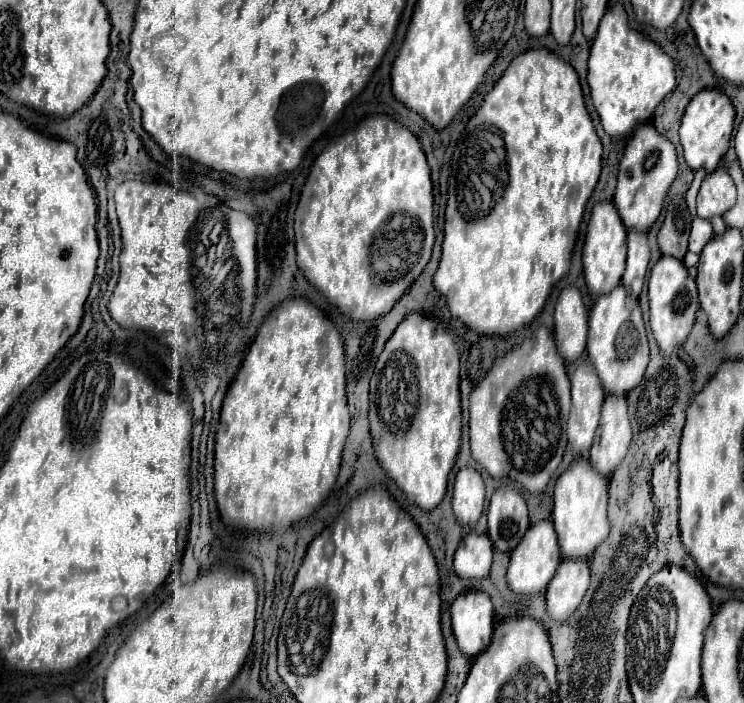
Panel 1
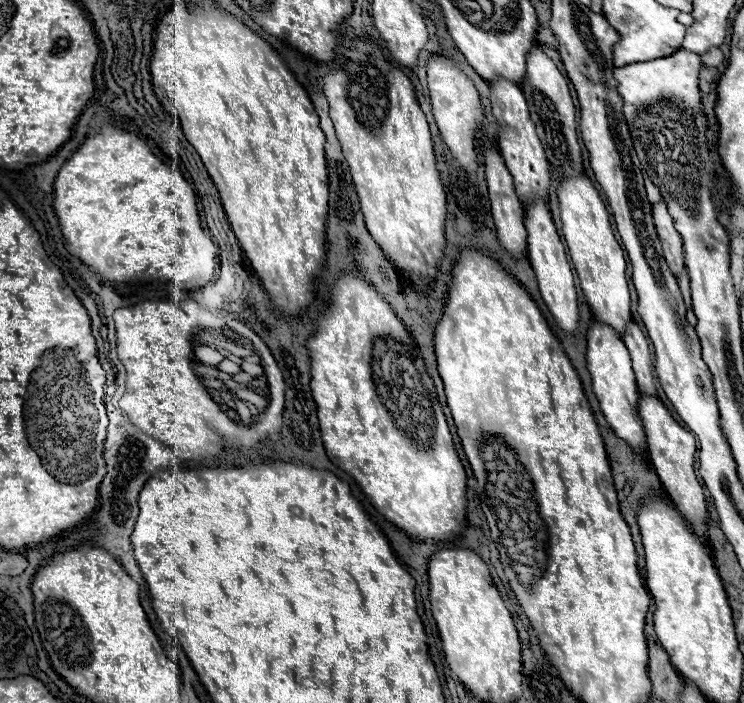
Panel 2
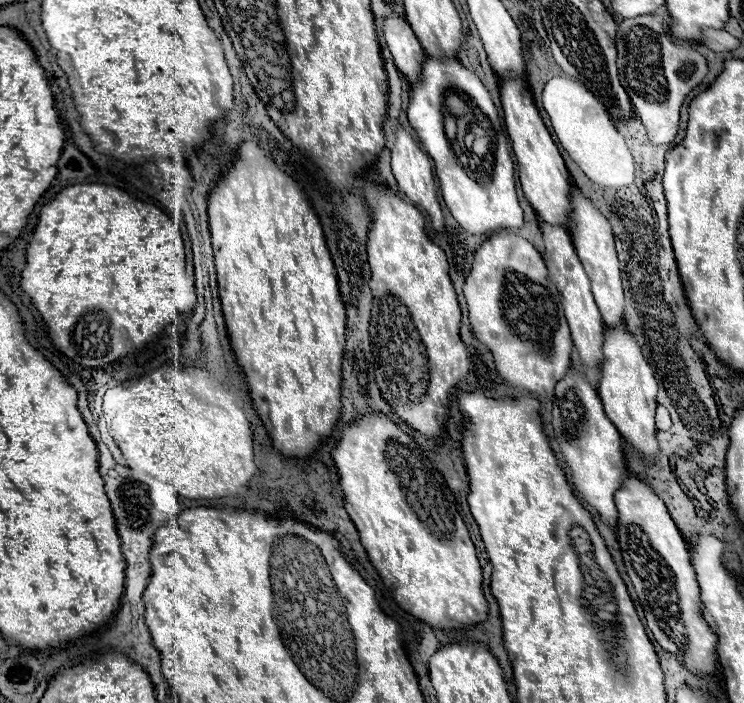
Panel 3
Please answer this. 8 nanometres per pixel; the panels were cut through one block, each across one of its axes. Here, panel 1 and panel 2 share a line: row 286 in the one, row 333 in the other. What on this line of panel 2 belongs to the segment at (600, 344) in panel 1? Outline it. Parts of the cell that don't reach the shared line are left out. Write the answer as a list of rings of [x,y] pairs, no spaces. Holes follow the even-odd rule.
[[[586,176],[562,180],[558,188],[558,198],[560,198],[560,214],[562,214],[562,232],[566,238],[566,246],[570,250],[572,264],[578,272],[584,298],[598,322],[608,324],[610,328],[614,328],[618,336],[624,336],[626,326],[630,324],[632,318],[630,292],[626,280],[626,260],[610,228],[608,210],[598,190],[592,186],[592,182]]]

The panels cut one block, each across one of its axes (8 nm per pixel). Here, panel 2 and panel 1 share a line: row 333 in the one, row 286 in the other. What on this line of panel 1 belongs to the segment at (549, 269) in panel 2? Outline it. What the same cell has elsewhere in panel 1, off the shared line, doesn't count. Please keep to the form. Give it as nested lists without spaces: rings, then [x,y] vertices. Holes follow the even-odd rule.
[[[576,286],[562,288],[554,308],[554,338],[558,354],[572,362],[586,348],[588,312],[582,304],[580,290]]]

